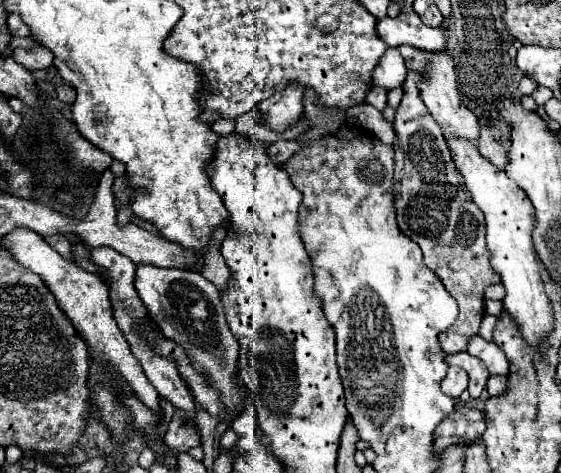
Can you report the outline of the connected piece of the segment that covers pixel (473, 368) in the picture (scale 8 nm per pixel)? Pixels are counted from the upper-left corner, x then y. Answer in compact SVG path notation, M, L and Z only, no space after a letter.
M457 353L457 355L447 355L445 357L445 363L447 365L457 365L461 369L467 371L469 375L469 395L473 399L477 399L481 395L481 391L485 389L487 385L487 369L483 367L483 363L477 359L477 357L471 357L467 353Z

